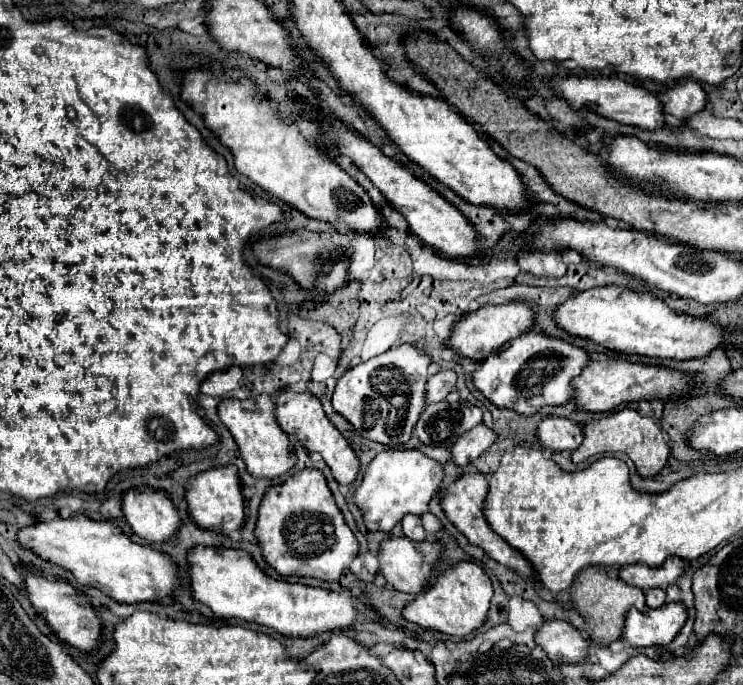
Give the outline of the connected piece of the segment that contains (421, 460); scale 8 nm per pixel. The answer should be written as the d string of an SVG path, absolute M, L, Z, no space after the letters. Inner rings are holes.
M384 450L370 462L360 488L356 490L356 504L364 514L368 530L382 530L390 534L404 518L404 514L428 512L430 500L438 494L444 480L444 466L420 450Z

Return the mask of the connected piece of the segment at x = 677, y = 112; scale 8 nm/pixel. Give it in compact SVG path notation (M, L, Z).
M686 80L660 94L660 100L664 104L664 112L678 120L686 120L688 116L694 116L706 108L708 94L698 82Z

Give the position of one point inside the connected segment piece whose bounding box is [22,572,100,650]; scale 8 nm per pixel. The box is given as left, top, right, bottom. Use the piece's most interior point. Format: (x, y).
(66, 611)

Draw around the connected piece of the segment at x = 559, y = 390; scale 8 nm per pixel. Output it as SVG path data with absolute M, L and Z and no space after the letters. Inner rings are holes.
M528 332L528 334L522 334L522 336L506 342L498 352L494 352L486 360L482 360L476 368L476 372L472 374L472 380L474 380L474 386L492 404L496 404L500 408L510 408L518 414L534 414L544 406L558 406L558 404L570 402L574 396L572 380L582 372L584 366L588 366L588 362L590 362L590 356L586 350L582 350L566 340L544 336L542 332Z

